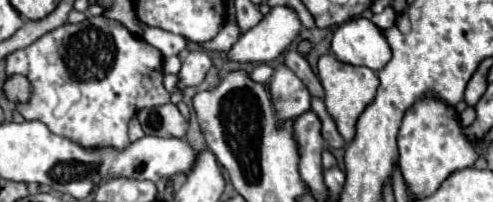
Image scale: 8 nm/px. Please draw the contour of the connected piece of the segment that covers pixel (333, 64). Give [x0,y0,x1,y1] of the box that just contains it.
[319,54,379,142]

